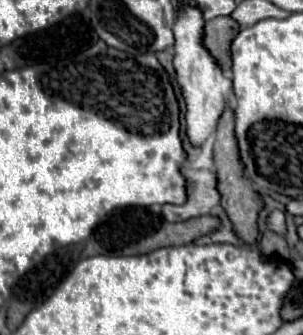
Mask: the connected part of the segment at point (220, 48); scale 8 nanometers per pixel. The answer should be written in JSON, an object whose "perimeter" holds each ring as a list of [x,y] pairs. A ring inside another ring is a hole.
{"perimeter":[[[231,16],[213,18],[205,24],[205,46],[217,58],[227,78],[231,78],[231,38],[235,38],[239,30],[239,24],[231,22]]]}

